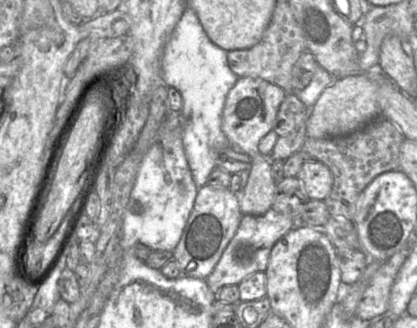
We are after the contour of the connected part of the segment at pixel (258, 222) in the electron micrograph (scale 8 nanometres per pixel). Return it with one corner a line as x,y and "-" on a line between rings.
273,208
259,216
243,215
235,235
223,251
214,270
205,279
209,289
217,294
224,286
239,285
251,274
265,272
273,246
291,229
293,220

